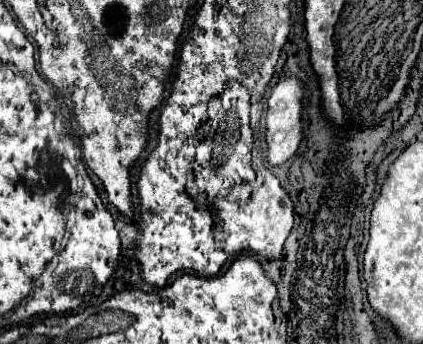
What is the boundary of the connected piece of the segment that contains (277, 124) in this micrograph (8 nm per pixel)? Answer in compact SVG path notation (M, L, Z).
M283 79L279 81L269 97L267 97L267 111L265 111L265 141L267 141L267 163L269 165L281 165L285 163L297 149L303 137L301 129L301 95L303 85L299 79Z

